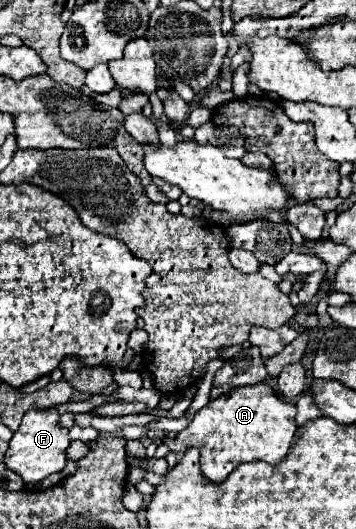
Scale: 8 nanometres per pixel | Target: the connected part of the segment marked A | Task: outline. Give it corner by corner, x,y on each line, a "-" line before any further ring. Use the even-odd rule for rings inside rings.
256,383
252,387
238,387
232,393
212,399
202,407
190,425
178,433
176,439
168,439
166,445
182,453
190,447
200,449
200,471
212,483
222,483
238,465
246,461
266,461
270,465
280,463
296,433
296,405
284,401
268,383

